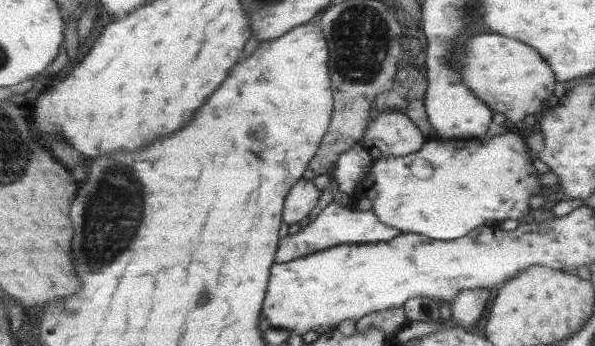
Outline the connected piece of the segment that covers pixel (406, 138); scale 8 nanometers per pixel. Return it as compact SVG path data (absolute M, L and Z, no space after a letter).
M379 111L375 120L370 119L363 147L375 157L401 157L415 153L424 144L426 136L404 113L399 111Z

